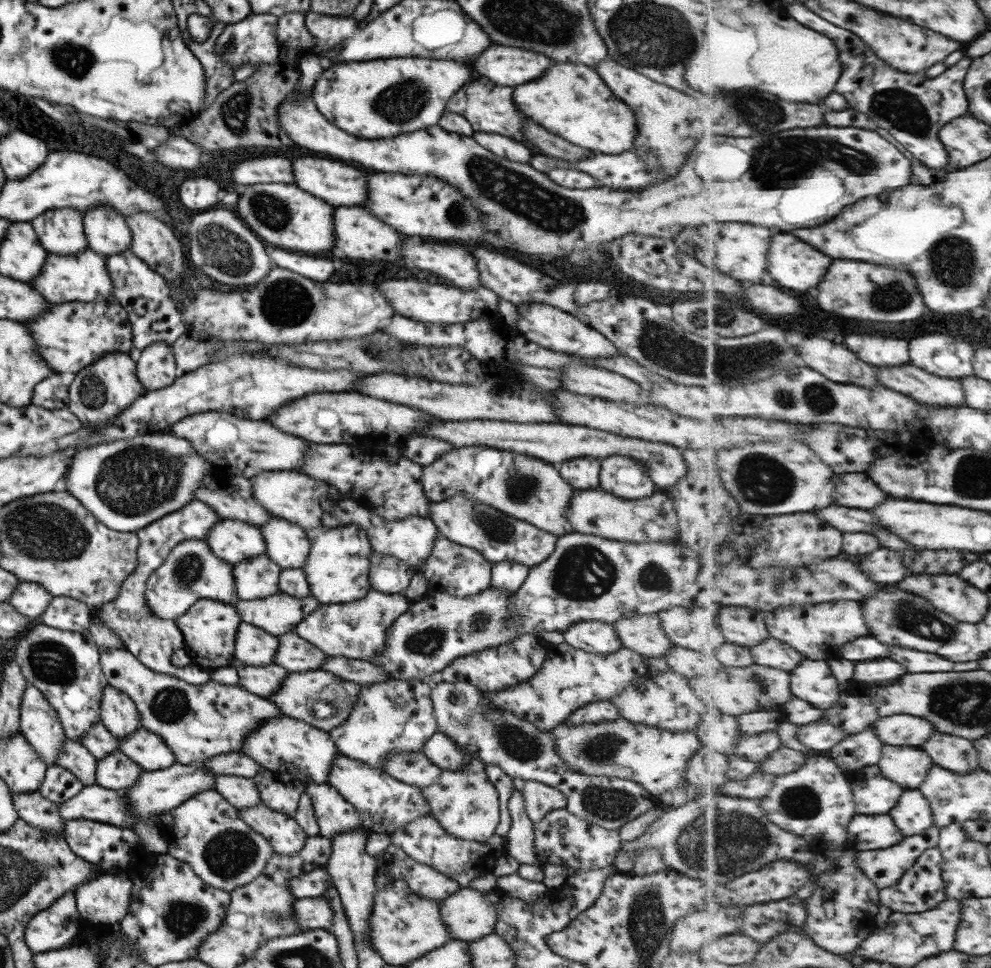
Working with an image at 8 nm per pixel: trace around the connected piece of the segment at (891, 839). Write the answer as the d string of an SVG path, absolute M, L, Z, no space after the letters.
M890 814L857 816L849 828L849 844L853 850L881 850L904 840L905 835L893 822Z

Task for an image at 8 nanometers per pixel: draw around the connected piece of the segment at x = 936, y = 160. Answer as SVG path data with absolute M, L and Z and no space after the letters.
M803 4L789 6L789 14L795 16L801 24L807 24L809 28L813 26L819 32L825 32L825 36L835 38L844 65L844 75L840 78L841 84L837 86L837 92L849 98L850 107L855 107L857 104L856 107L861 112L869 114L881 128L889 131L917 160L929 168L953 171L948 168L949 153L941 142L938 132L944 125L956 118L965 117L970 112L970 104L963 90L963 80L972 64L971 58L963 58L957 66L949 68L937 78L925 76L926 71L901 72L879 60L860 36L851 34L851 30L843 30L831 24L829 20L821 18L807 6Z

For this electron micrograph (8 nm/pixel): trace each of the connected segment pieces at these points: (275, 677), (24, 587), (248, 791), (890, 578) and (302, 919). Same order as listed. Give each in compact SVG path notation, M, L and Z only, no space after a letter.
M234 663L233 666L238 676L238 686L265 698L279 688L283 677L287 674L284 668L275 663L265 666L245 666Z
M19 581L5 602L9 603L19 614L38 621L40 614L50 603L51 597L52 595L40 584Z
M215 775L214 790L233 808L255 808L261 804L252 779L239 776Z
M881 548L881 550L865 556L859 564L861 564L861 568L865 568L865 572L869 572L869 576L873 576L873 580L885 582L885 584L887 582L895 584L895 582L901 582L903 578L911 576L909 568L903 566L901 556L887 548Z
M322 897L295 899L292 916L301 931L327 929L332 921L331 909Z

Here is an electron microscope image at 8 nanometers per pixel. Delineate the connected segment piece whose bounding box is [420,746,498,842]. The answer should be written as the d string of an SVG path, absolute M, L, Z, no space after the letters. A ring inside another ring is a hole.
M457 747L465 757L469 757L465 768L459 772L442 770L434 784L420 789L421 795L429 805L430 817L445 833L463 841L483 842L494 834L498 824L498 795L487 780L481 760L471 756L466 748Z

